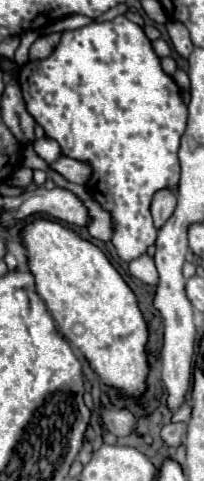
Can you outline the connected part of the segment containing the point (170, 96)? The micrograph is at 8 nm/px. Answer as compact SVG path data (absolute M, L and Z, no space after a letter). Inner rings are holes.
M117 16L109 22L63 32L61 42L49 58L29 60L21 66L19 86L29 114L45 130L45 136L53 138L61 146L61 154L91 164L93 174L87 188L99 206L111 214L111 242L117 254L125 262L143 256L147 248L155 244L155 240L151 240L149 214L153 194L165 186L177 192L177 176L181 172L177 150L187 124L187 106L181 100L179 86L161 68L161 60L153 52L143 28L125 16Z

